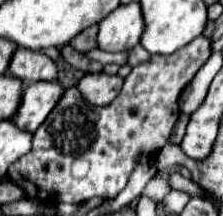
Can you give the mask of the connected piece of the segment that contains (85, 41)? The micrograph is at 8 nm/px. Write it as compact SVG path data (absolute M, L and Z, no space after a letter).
M90 25L90 27L86 27L82 33L78 33L72 41L70 41L70 45L76 49L76 51L90 51L90 49L96 49L96 33L98 33L98 29L96 29L96 25Z

